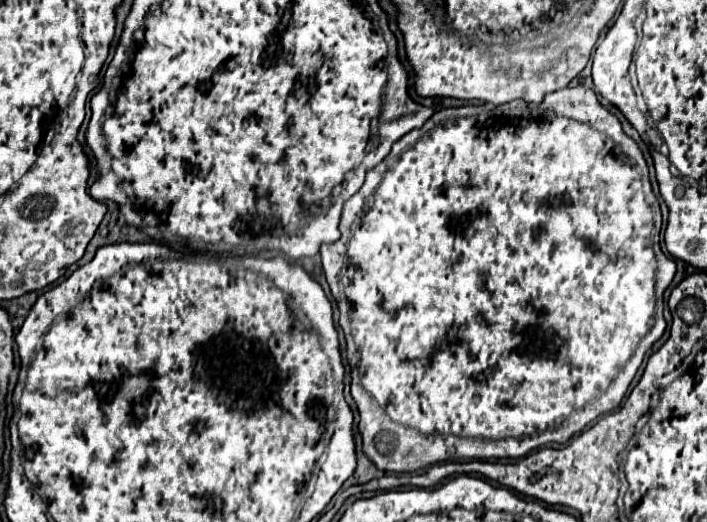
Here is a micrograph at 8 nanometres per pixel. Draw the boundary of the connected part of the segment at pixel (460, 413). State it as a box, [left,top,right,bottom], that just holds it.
[326,86,677,472]

